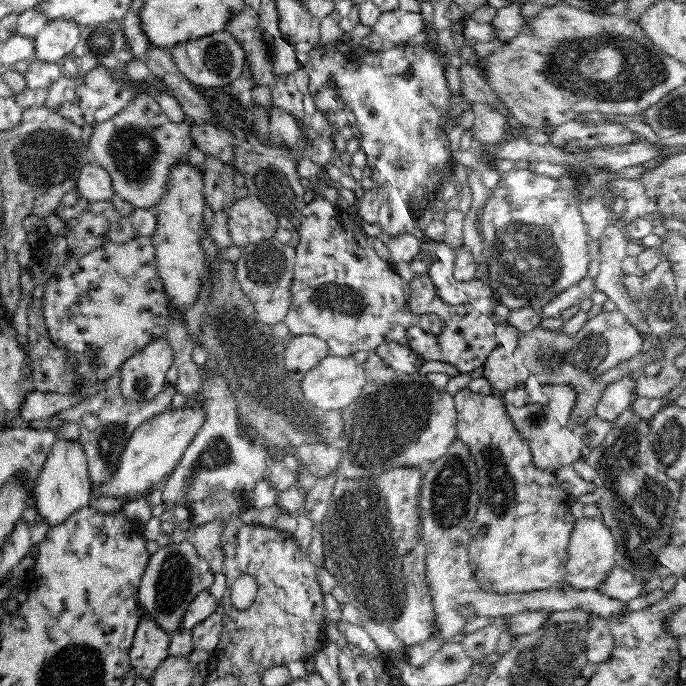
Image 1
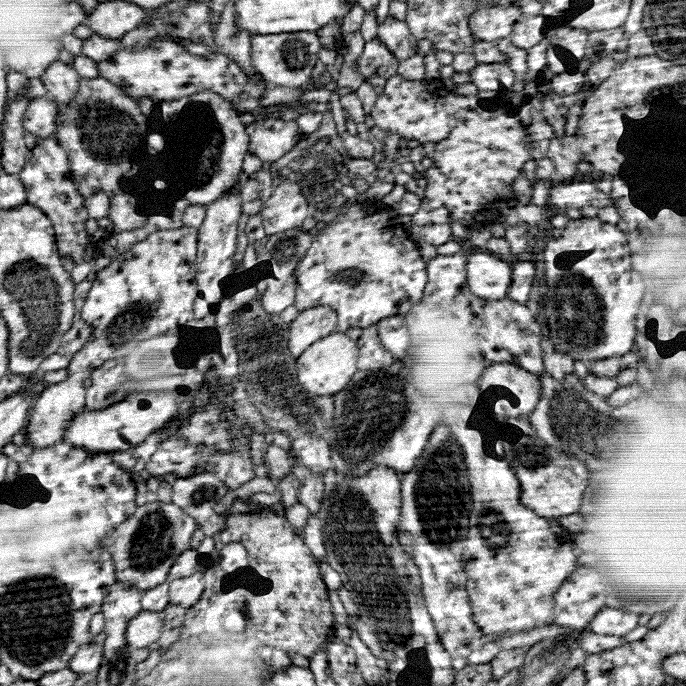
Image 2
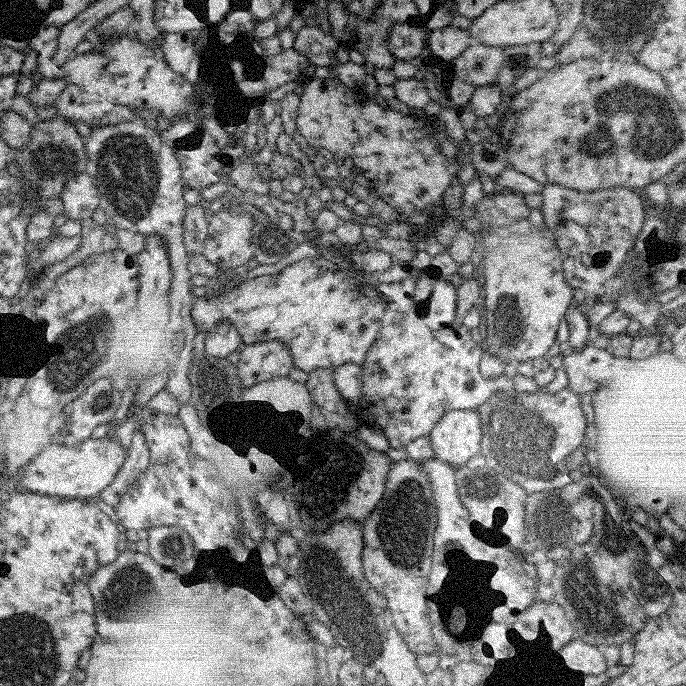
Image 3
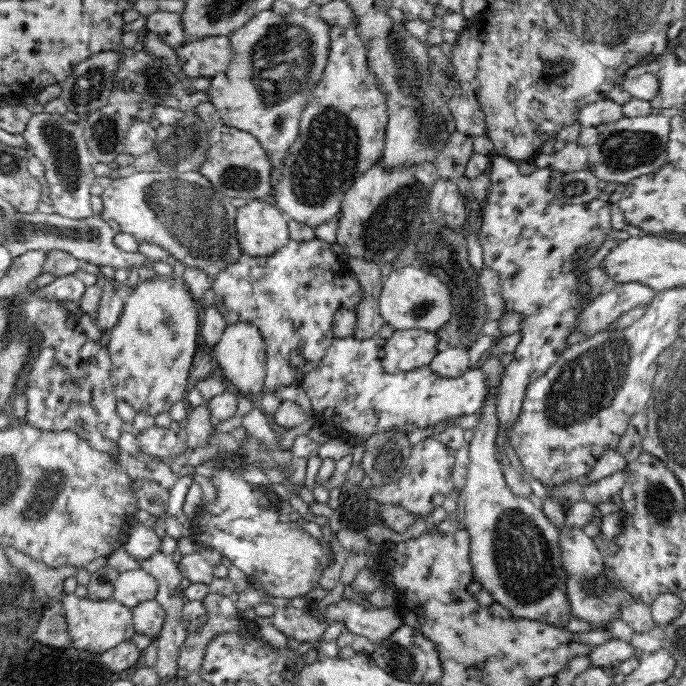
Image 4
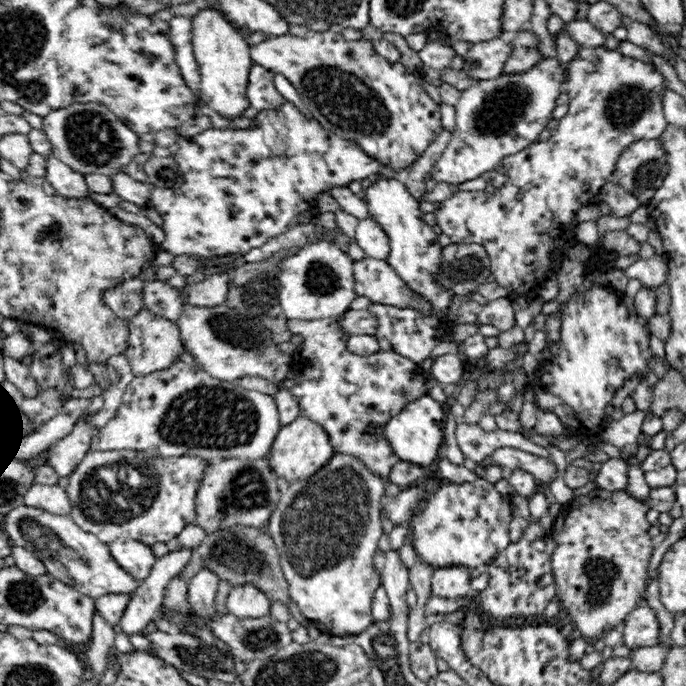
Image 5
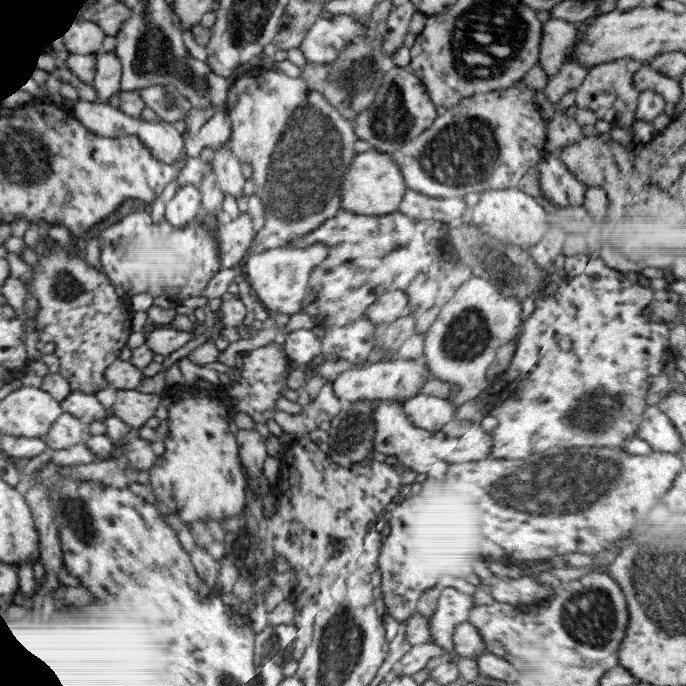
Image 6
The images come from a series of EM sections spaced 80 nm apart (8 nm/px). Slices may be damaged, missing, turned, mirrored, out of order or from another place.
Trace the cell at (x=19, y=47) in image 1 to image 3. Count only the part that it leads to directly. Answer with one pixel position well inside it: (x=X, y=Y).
(x=6, y=62)

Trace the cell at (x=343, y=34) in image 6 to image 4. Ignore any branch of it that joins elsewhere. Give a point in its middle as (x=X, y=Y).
(x=139, y=138)

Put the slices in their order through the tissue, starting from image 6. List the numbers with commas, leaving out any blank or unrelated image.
6, 5, 4, 3, 2, 1

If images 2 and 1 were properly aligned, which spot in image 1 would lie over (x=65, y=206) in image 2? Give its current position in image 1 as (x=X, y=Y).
(x=2, y=229)

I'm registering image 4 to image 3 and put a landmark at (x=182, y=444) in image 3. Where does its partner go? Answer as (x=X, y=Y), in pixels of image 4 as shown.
(x=518, y=275)

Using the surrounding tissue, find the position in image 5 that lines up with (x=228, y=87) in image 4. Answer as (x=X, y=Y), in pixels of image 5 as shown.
(x=158, y=529)

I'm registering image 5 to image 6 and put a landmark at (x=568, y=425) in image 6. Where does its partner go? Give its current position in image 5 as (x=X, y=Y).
(x=313, y=141)

